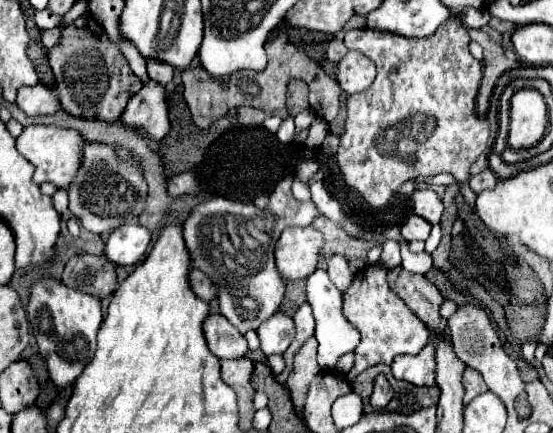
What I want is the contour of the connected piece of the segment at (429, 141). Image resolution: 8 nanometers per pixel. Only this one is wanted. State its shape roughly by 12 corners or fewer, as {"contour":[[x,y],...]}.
{"contour":[[459,20],[345,46],[347,96],[337,162],[373,208],[421,174],[469,184],[489,122]]}

